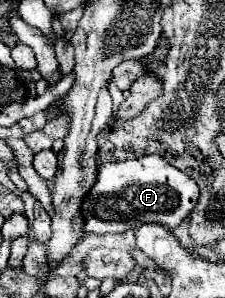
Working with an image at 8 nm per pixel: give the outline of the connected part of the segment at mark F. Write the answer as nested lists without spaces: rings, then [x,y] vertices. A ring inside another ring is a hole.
[[[144,155],[120,163],[108,161],[98,167],[94,189],[90,189],[86,201],[82,201],[84,231],[96,235],[126,233],[144,223],[160,223],[172,231],[194,209],[198,195],[194,179],[166,163],[160,155]]]

